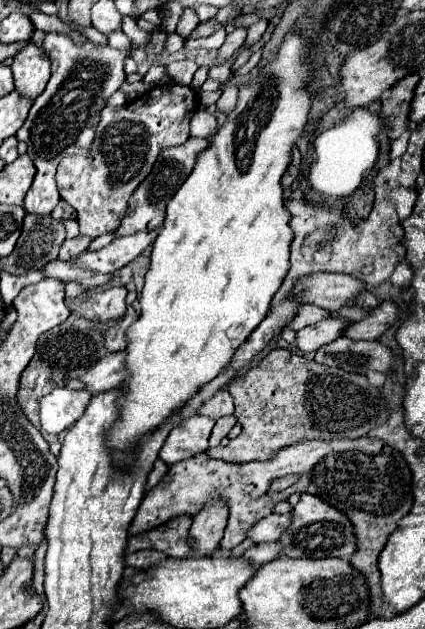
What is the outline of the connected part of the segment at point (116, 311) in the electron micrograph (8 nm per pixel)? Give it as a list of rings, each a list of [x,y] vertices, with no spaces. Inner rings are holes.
[[[112,287],[104,293],[84,299],[84,301],[72,299],[72,301],[68,301],[68,307],[92,321],[106,323],[110,319],[120,319],[126,313],[126,301],[124,301],[126,293],[128,293],[126,287]]]

